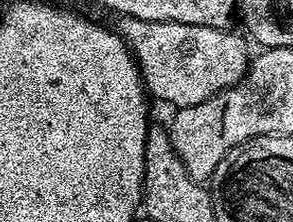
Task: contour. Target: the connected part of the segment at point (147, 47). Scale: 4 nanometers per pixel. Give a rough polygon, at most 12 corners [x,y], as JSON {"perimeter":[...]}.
{"perimeter":[[132,16],[152,97],[192,108],[247,73],[235,30]]}

